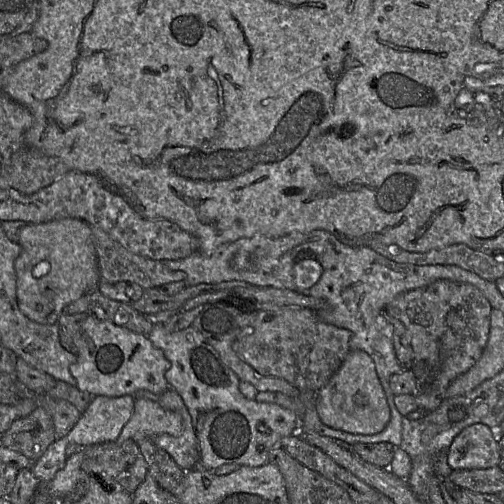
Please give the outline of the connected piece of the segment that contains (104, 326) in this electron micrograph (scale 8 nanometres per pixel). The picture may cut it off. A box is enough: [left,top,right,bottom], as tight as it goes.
[69,313,171,397]

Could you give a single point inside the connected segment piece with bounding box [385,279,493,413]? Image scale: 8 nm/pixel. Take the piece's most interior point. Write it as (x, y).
(449, 322)

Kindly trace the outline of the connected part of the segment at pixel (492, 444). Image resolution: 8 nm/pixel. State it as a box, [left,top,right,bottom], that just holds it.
[448,423,501,470]

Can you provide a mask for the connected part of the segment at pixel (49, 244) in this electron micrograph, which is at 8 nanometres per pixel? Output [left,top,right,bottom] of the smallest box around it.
[14,218,100,324]

